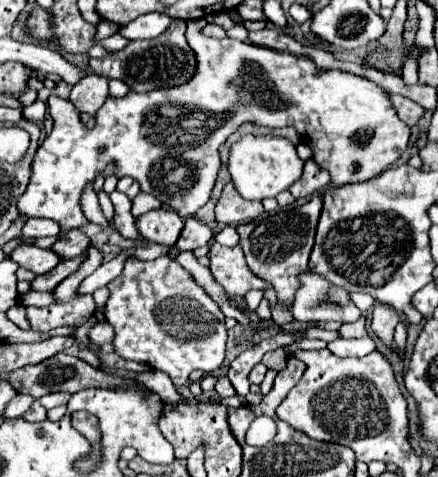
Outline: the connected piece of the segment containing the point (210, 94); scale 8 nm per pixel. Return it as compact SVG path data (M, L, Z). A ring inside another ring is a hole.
M205 18L186 21L186 39L198 57L198 73L194 75L194 81L174 89L158 89L150 93L130 91L122 99L108 97L96 113L96 127L92 131L82 127L80 113L70 101L60 99L58 95L48 97L48 111L52 113L54 129L34 155L30 185L18 199L18 211L22 217L54 219L62 227L60 235L88 225L90 221L82 215L78 201L84 185L94 181L98 171L102 171L104 177L110 173L116 173L116 177L132 177L140 181L142 191L156 195L162 205L172 207L180 213L180 217L190 217L208 201L212 193L216 173L220 169L218 147L244 121L256 121L266 127L294 127L302 135L304 143L310 145L314 153L312 159L330 173L332 185L374 179L396 163L402 151L406 151L410 127L400 121L386 93L372 81L352 73L322 71L310 57L258 47L232 37L206 37L202 33L205 24ZM276 101L280 101L282 107L276 109Z

